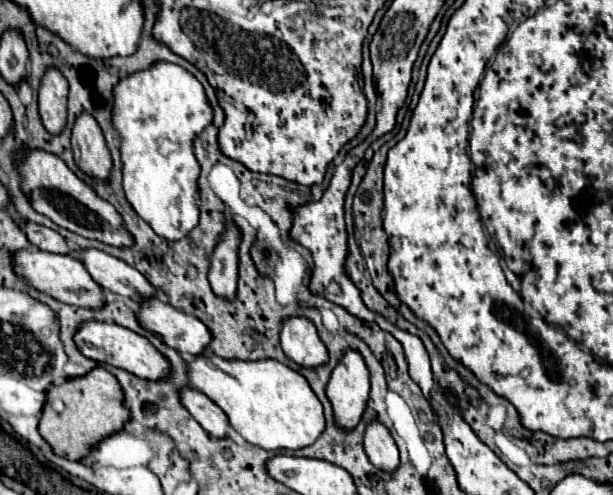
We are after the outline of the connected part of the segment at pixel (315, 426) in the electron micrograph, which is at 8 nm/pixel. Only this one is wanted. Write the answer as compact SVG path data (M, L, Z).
M195 355L185 361L189 385L197 391L205 393L213 403L217 403L229 419L229 425L249 443L259 445L267 451L277 449L303 449L313 445L325 429L325 417L321 401L311 391L309 383L303 375L289 369L287 365L275 359L261 359L261 361L239 361L239 359L223 359L217 355Z

